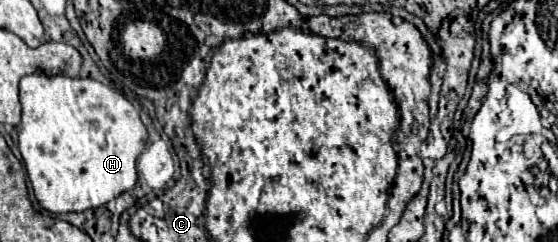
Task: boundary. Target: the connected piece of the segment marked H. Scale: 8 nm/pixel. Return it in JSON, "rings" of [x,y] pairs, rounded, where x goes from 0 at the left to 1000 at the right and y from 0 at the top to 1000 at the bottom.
{"rings":[[[43,314],[36,331],[36,636],[61,777],[61,810],[75,860],[97,884],[151,876],[176,860],[244,760],[244,653],[265,587],[265,537],[251,496],[251,463],[204,364],[165,322],[122,314]]]}

